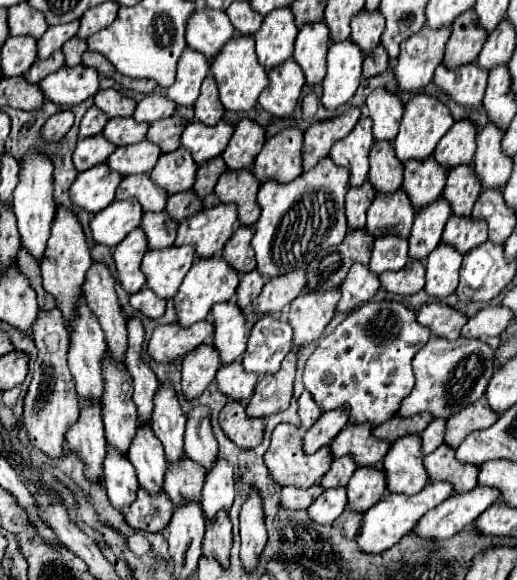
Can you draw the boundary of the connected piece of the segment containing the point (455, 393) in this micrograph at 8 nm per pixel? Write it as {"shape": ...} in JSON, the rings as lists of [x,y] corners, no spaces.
{"shape":[[[432,336],[414,356],[412,366],[416,384],[412,388],[412,394],[402,400],[398,416],[410,418],[428,412],[432,414],[432,418],[448,420],[458,414],[462,406],[470,406],[484,396],[486,386],[494,374],[494,352],[486,346],[484,340],[458,338],[454,342],[448,342]]]}

